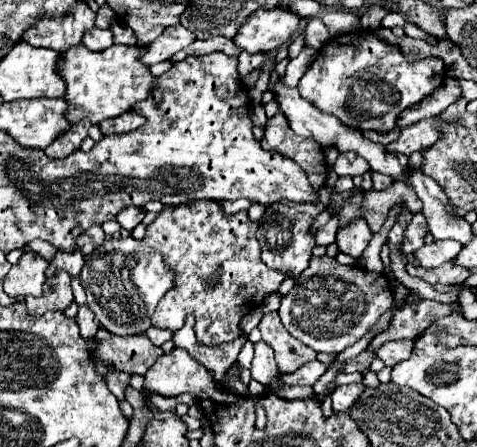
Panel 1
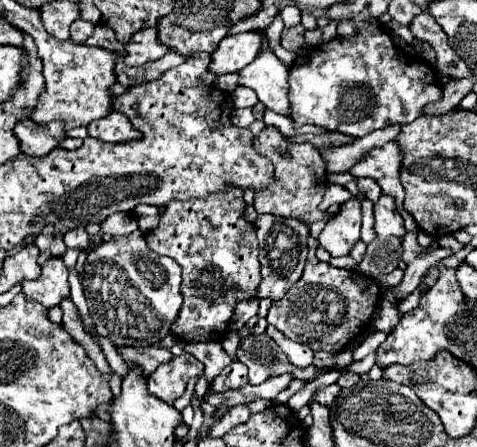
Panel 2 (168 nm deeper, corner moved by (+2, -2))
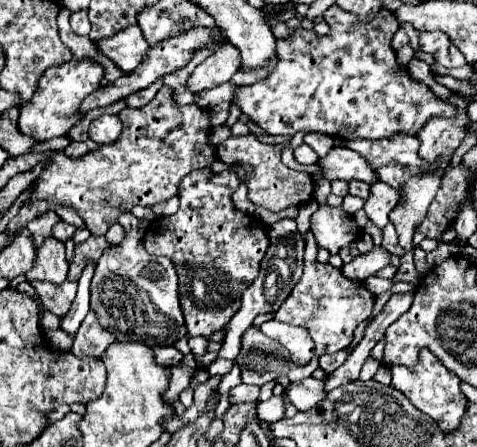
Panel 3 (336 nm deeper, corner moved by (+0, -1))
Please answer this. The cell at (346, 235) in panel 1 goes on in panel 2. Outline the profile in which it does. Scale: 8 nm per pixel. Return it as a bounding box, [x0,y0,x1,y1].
[319,197,361,257]

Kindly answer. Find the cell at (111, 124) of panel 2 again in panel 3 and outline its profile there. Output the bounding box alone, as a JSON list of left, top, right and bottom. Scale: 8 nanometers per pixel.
[89,116,123,144]

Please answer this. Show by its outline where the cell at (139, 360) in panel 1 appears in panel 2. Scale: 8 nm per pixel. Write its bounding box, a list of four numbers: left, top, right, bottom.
[119,345,173,375]

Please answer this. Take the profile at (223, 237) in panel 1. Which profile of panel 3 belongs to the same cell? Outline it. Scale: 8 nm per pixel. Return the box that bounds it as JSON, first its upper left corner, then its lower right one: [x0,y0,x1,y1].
[145,168,267,338]

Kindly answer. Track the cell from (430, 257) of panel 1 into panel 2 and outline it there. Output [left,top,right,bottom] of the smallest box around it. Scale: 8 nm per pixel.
[401,231,427,263]

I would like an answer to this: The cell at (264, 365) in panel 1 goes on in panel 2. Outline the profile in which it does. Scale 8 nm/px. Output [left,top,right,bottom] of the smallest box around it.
[235,333,293,385]

